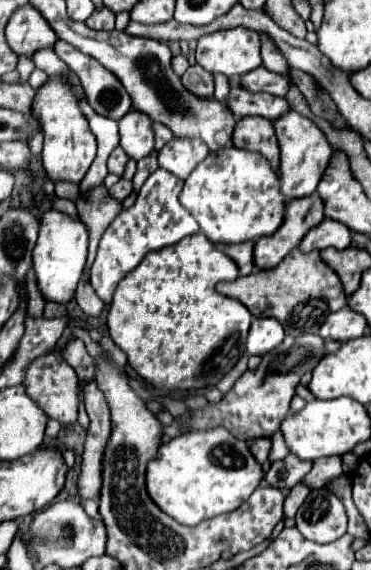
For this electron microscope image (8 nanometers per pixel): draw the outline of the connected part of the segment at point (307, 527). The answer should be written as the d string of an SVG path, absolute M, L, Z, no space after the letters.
M310 492L296 512L296 528L312 542L334 542L346 534L344 504L330 492Z

